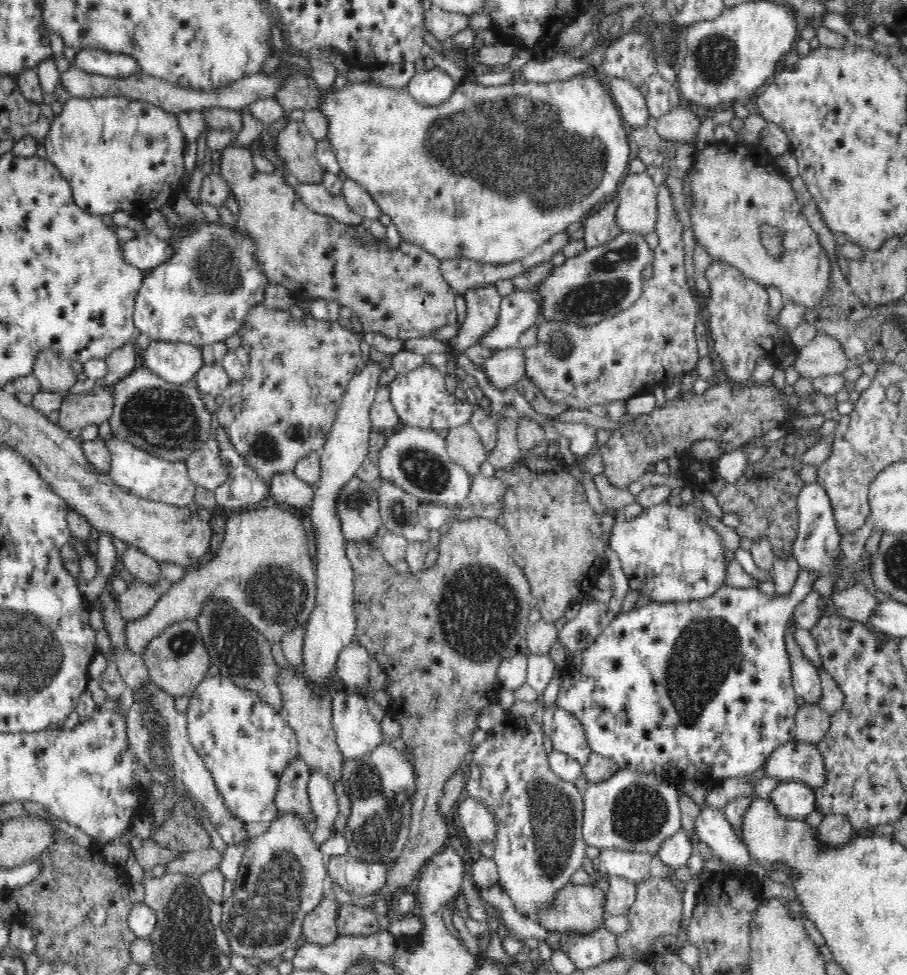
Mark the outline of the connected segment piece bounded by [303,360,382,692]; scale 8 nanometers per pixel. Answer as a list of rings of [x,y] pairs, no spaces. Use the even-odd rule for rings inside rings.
[[[369,360],[367,365],[359,368],[358,374],[348,383],[343,401],[339,408],[331,434],[327,442],[320,450],[321,478],[314,489],[312,501],[311,521],[317,536],[318,550],[315,562],[317,574],[317,592],[315,611],[309,616],[309,623],[304,645],[303,668],[306,669],[315,680],[319,682],[332,682],[333,692],[340,687],[333,676],[332,666],[336,660],[336,654],[346,646],[354,642],[354,616],[352,595],[352,567],[344,556],[347,540],[342,537],[339,524],[335,516],[335,497],[340,488],[351,480],[363,464],[368,454],[368,438],[371,426],[369,417],[370,408],[375,399],[379,373],[382,369],[379,363]]]

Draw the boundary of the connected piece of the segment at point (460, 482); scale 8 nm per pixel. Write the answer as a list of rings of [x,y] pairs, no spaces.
[[[404,425],[399,432],[388,432],[379,458],[381,477],[399,485],[420,503],[434,503],[452,512],[457,504],[469,500],[473,476],[468,468],[452,461],[444,438],[435,429]]]

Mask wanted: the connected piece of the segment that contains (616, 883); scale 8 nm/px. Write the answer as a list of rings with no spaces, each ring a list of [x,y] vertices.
[[[611,875],[606,899],[608,915],[629,914],[636,900],[637,888],[628,878]]]

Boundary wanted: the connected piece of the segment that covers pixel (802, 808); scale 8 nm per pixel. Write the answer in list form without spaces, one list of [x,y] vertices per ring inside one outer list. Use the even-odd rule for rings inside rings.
[[[780,781],[766,799],[782,819],[804,821],[813,811],[812,789],[800,781]]]

